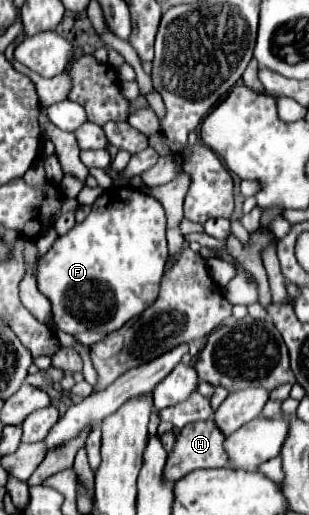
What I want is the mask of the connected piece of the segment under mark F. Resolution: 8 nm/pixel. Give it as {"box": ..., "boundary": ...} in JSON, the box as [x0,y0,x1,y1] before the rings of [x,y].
{"box":[38,187,166,345],"boundary":[[[110,187],[94,201],[90,215],[58,237],[50,251],[40,257],[38,289],[52,303],[56,327],[84,345],[94,345],[156,301],[166,259],[166,215],[160,201],[134,187]]]}

